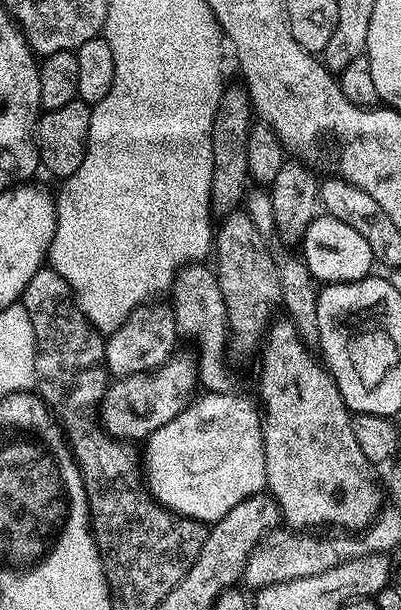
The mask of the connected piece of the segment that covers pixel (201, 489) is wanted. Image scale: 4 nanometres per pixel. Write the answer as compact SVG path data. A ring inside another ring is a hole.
M204 393L201 396L200 399L195 398L187 403L184 410L176 417L172 417L172 421L168 421L168 425L156 429L156 433L152 433L144 441L144 447L146 447L144 483L146 479L147 485L150 486L150 489L148 488L149 494L158 506L165 507L167 511L172 511L175 515L183 515L189 519L197 519L199 523L213 525L220 521L220 517L224 517L224 513L228 513L228 509L236 509L236 505L240 505L240 501L259 494L266 487L266 462L264 461L264 445L262 444L262 416L255 404L253 407L248 400L236 397L237 395Z

